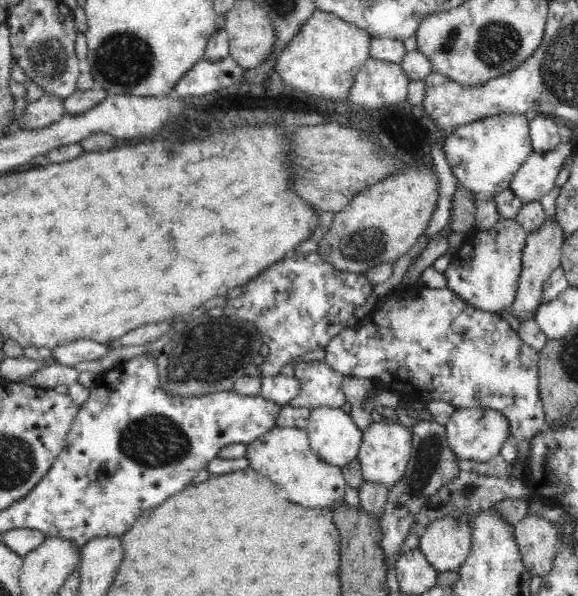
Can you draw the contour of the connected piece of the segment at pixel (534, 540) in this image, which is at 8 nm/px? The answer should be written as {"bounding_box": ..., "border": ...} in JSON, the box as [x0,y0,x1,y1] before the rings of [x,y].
{"bounding_box":[514,514,560,576],"border":[[[530,514],[516,524],[514,536],[526,570],[531,576],[546,576],[560,551],[555,523]]]}

